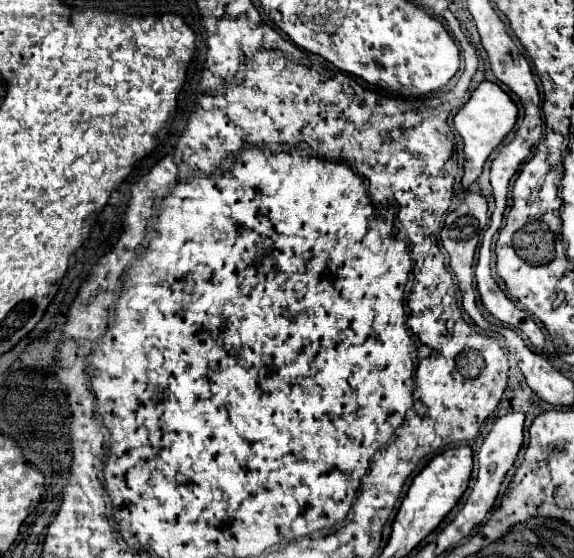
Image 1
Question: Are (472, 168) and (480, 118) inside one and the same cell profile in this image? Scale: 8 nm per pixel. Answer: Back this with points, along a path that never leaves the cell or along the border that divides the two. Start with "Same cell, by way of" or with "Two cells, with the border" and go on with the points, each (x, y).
Same cell, by way of (477, 143)

